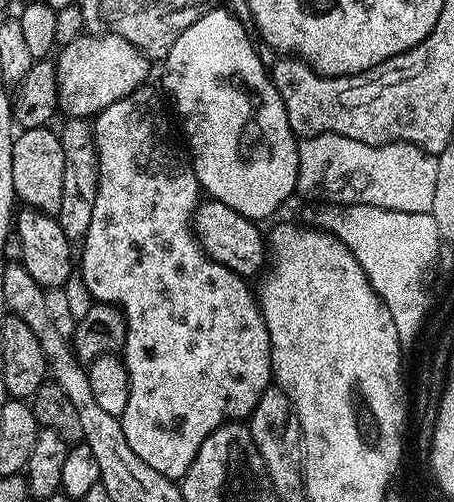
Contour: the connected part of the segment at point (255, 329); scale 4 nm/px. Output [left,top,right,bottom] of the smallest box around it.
[77,86,272,482]

